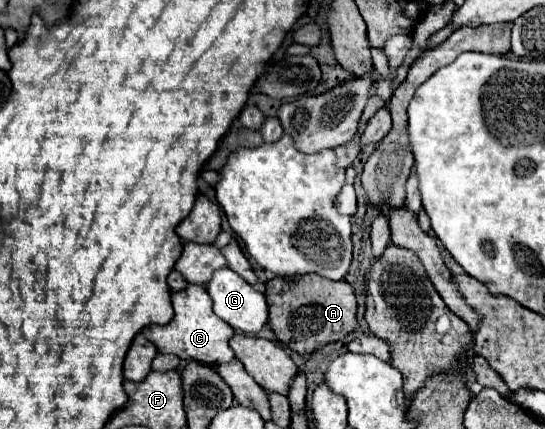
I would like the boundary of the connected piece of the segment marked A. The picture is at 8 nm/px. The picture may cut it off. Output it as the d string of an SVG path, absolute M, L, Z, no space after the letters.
M305 275L299 281L275 277L265 283L265 299L269 305L269 325L277 341L299 355L311 355L357 329L357 299L347 281L331 281L317 275Z

